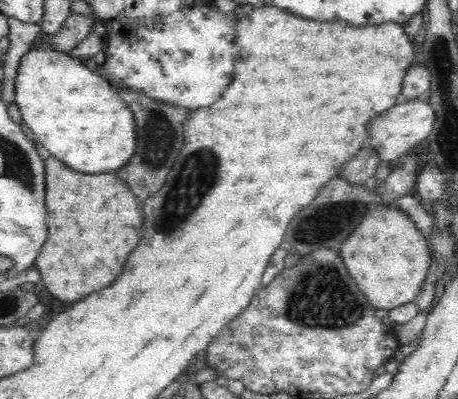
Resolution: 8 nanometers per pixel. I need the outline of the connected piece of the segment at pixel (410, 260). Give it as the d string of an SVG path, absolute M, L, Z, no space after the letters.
M379 202L369 206L359 228L341 244L341 258L372 307L381 310L391 310L415 300L431 266L429 243L410 216L403 214L396 204Z

